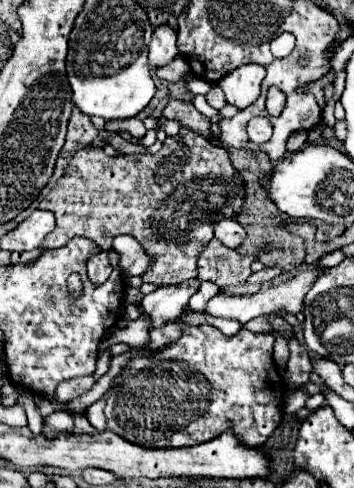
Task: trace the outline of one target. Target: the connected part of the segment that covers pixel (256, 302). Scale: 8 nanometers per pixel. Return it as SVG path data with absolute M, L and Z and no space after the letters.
M317 268L307 270L307 272L297 272L291 280L281 282L277 286L271 288L261 288L257 294L251 296L227 296L227 294L217 294L215 298L211 298L205 308L201 310L203 314L209 316L219 316L219 318L235 318L239 322L249 322L253 318L259 316L267 316L267 314L279 314L279 312L287 312L287 314L297 314L303 308L303 300L305 294L309 292L309 286L313 286L313 278L317 278Z

